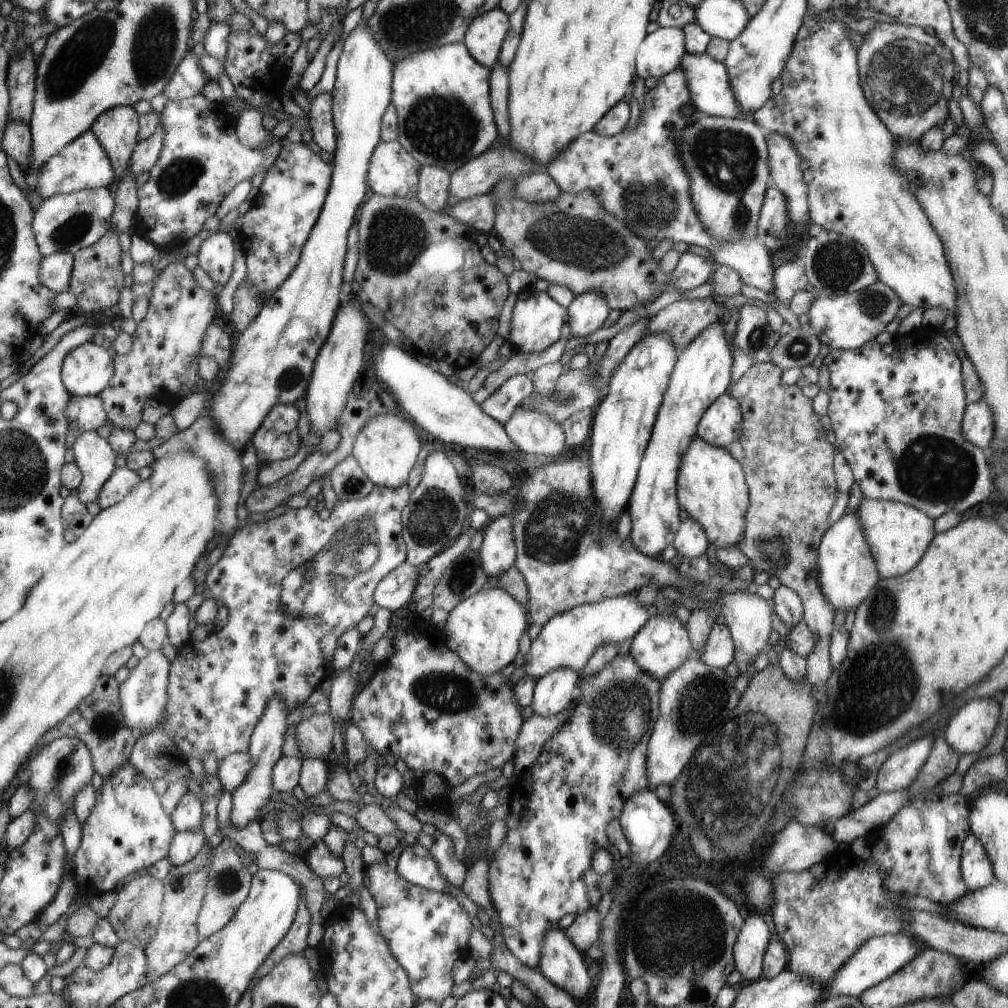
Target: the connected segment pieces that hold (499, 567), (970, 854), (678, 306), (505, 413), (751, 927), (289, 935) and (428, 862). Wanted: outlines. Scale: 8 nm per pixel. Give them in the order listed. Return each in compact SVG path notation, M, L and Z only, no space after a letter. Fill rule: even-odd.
M511 515L489 520L482 529L483 541L479 548L480 564L486 576L498 576L514 566L517 545L514 542Z
M971 834L964 842L961 856L961 874L969 891L980 890L994 883L993 860L990 860L985 845L977 836Z
M714 295L700 299L680 298L649 318L646 335L670 334L676 352L681 355L702 330L719 322L716 304Z
M515 374L481 404L482 410L490 418L504 425L512 418L514 410L532 391L532 375Z
M762 916L746 917L746 926L738 935L738 944L733 948L738 972L744 982L752 982L762 977L762 956L770 942L770 928Z
M302 886L301 891L302 898L300 898L300 904L298 904L297 916L294 916L293 926L289 932L286 932L285 938L278 943L278 946L274 947L272 955L258 968L258 976L270 972L276 966L276 963L284 960L286 956L300 954L308 947L306 938L310 934L312 914L310 914L306 906L306 890L304 886Z
M422 845L406 847L402 851L397 868L401 876L412 884L438 892L450 892L450 894L452 894L451 887L458 892L462 891L461 887L457 888L443 878L430 850Z

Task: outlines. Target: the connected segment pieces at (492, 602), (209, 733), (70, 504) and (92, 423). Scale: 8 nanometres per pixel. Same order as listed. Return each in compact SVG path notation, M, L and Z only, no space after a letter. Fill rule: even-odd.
M487 586L455 606L449 612L443 628L446 632L446 644L462 657L462 662L470 670L482 676L503 672L505 667L513 664L518 654L520 638L526 630L528 614L524 606L514 600L514 596L510 596L506 590Z
M402 484L402 486L392 489L373 485L372 490L364 498L348 501L336 500L338 504L332 508L328 519L322 520L318 515L318 509L307 505L298 509L288 508L280 516L258 523L250 523L235 531L222 557L208 571L205 580L206 586L210 589L214 598L227 605L229 610L228 622L224 627L217 628L200 641L194 639L186 642L182 648L177 649L176 658L171 660L168 688L169 702L165 708L168 720L164 724L164 730L170 732L176 748L182 752L184 759L196 756L196 758L203 760L204 756L208 758L210 755L214 755L217 760L222 760L222 758L233 753L248 753L253 731L256 730L261 716L265 714L266 707L269 706L269 702L274 696L284 698L289 712L294 711L316 691L316 686L326 678L328 670L332 674L332 656L334 656L332 652L334 652L334 648L337 648L338 638L366 617L370 606L374 604L372 596L377 590L378 583L390 571L407 560L408 545L404 539L404 525L401 521L401 514L408 502L410 493L408 484Z
M75 493L67 497L63 508L63 517L66 525L65 537L68 543L80 540L96 520L95 516L92 516L92 512L88 510L86 503L82 502L79 495Z
M101 395L74 396L66 414L70 418L70 430L78 436L110 424L109 412Z

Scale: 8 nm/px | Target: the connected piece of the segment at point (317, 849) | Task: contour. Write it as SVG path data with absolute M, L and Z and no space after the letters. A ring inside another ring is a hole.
M318 839L306 851L303 856L303 861L319 876L338 878L344 871L342 856L334 856L326 842L323 839Z

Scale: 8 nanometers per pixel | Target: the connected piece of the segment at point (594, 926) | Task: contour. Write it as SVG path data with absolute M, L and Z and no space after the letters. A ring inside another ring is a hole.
M588 908L586 912L578 914L573 921L564 929L566 936L573 940L577 945L578 950L587 952L592 944L598 941L598 934L600 934L600 912L594 908Z

